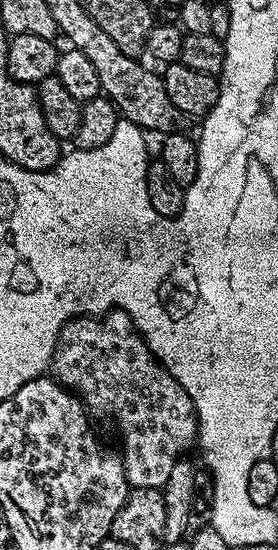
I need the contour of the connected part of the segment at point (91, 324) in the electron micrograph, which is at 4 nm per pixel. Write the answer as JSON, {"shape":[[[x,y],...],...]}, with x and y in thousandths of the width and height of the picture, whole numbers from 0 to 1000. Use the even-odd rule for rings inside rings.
{"shape":[[[424,560],[403,562],[367,582],[342,575],[288,575],[259,578],[234,591],[209,595],[212,620],[198,631],[198,638],[183,647],[176,664],[180,685],[194,687],[212,700],[273,716],[295,727],[302,738],[331,755],[374,753],[385,760],[403,760],[414,765],[414,775],[428,780],[428,789],[442,795],[442,818],[435,816],[435,831],[442,835],[442,849],[457,860],[457,880],[471,887],[583,887],[601,882],[608,865],[622,865],[622,851],[662,831],[658,825],[683,811],[698,813],[709,804],[716,787],[716,764],[701,756],[701,736],[694,727],[665,713],[665,705],[651,705],[651,698],[612,680],[601,667],[543,642],[529,631],[529,616],[489,600],[478,582],[446,564]]]}

